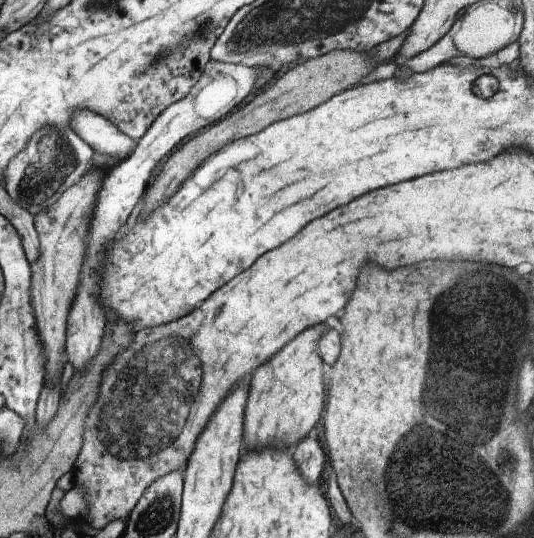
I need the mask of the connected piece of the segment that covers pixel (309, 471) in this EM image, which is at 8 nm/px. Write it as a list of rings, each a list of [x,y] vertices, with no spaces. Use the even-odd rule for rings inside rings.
[[[315,436],[305,438],[305,444],[297,444],[293,448],[292,458],[301,472],[301,476],[305,480],[309,480],[309,484],[315,484],[317,480],[321,482],[321,472],[323,472],[323,464],[325,464],[325,452],[319,442],[315,440]]]

